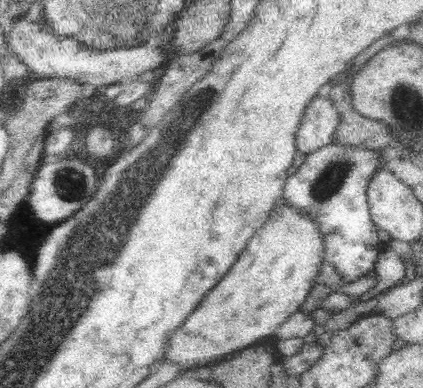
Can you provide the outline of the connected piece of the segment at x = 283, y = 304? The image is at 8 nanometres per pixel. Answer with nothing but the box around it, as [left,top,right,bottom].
[164,201,325,368]

